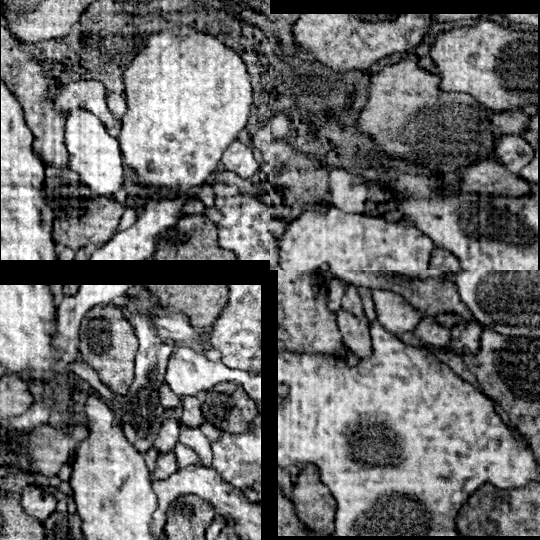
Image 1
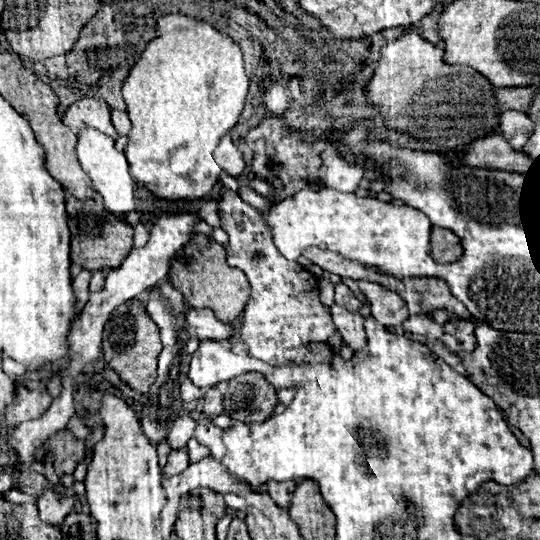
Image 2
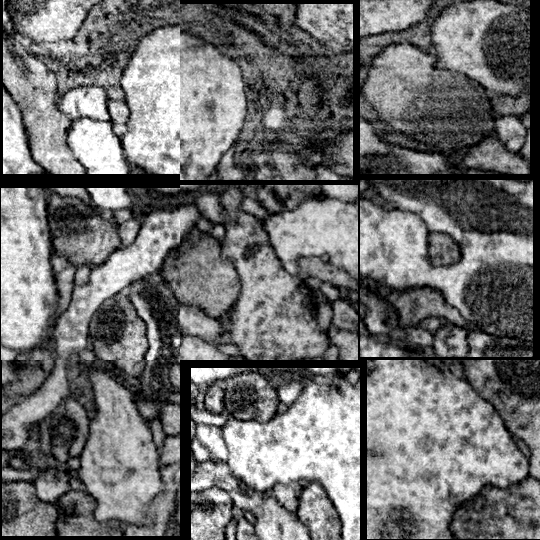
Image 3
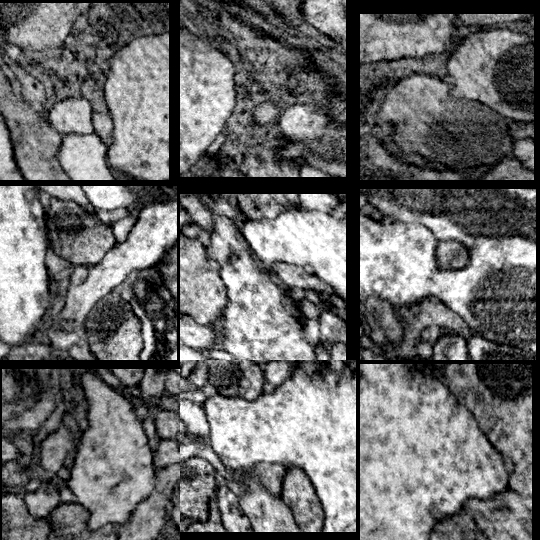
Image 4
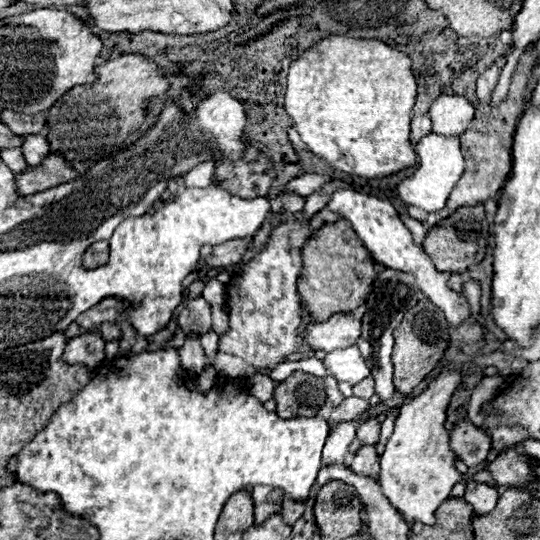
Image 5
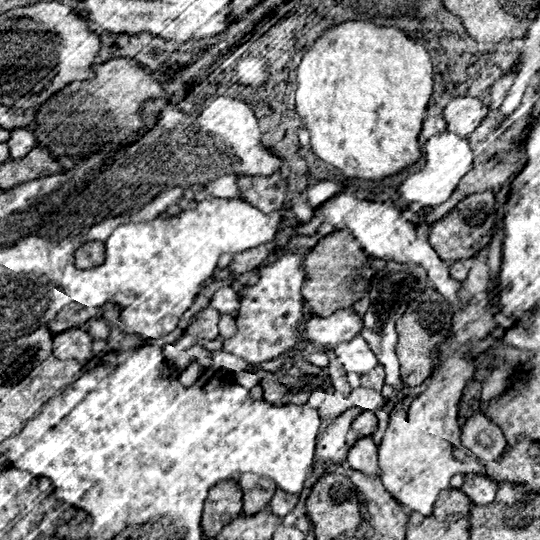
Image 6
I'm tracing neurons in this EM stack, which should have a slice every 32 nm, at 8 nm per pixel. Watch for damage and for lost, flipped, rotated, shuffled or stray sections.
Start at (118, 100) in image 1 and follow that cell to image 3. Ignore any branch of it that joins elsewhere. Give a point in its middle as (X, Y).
(119, 112)

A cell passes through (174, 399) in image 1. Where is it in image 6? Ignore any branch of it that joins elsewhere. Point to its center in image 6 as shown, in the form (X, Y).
(374, 380)

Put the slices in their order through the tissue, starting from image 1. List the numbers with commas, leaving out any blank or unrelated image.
1, 2, 3, 4, 5, 6

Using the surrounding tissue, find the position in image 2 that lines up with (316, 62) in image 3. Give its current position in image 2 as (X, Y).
(323, 43)

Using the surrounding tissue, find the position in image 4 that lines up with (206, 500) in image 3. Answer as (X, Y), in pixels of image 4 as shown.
(188, 470)

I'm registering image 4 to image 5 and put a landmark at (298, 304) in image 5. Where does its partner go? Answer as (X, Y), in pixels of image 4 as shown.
(228, 313)

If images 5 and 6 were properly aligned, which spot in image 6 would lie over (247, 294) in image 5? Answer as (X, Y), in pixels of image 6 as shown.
(256, 299)

